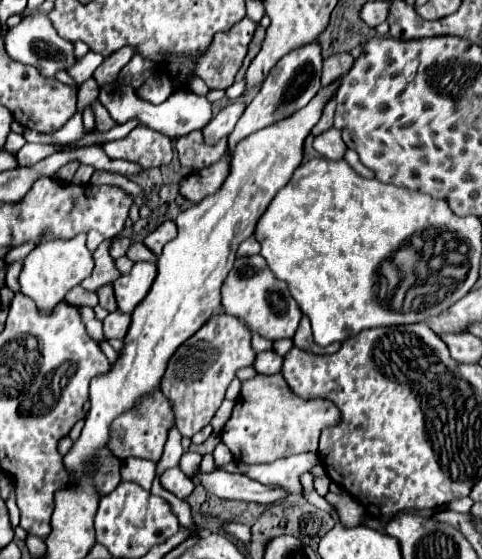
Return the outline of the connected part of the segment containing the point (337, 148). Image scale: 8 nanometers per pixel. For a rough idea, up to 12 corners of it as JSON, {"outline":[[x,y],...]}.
{"outline":[[338,129],[324,131],[314,139],[314,149],[330,161],[346,153]]}

